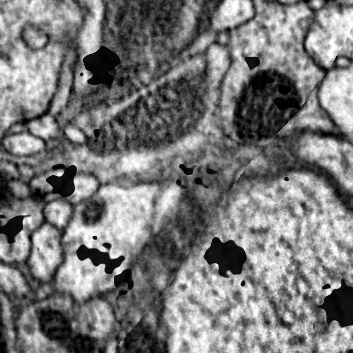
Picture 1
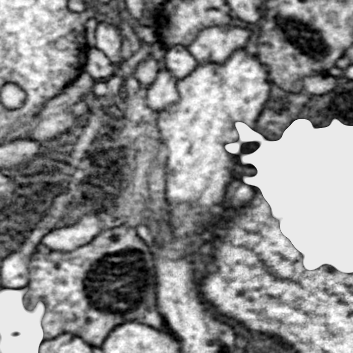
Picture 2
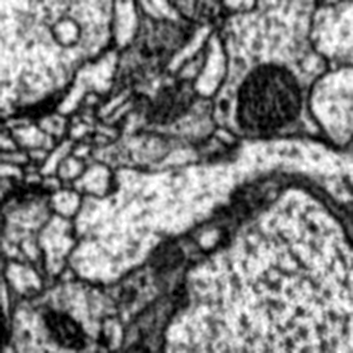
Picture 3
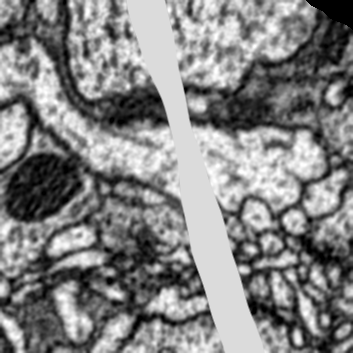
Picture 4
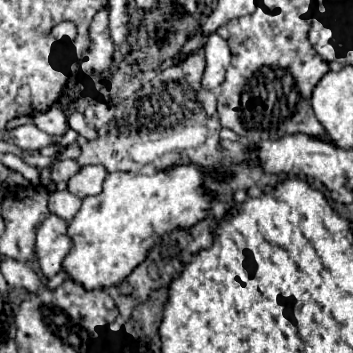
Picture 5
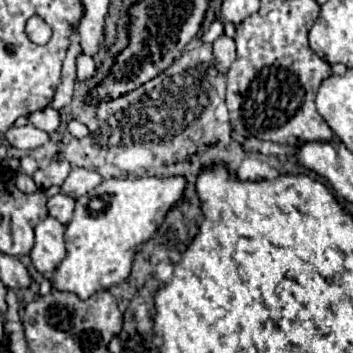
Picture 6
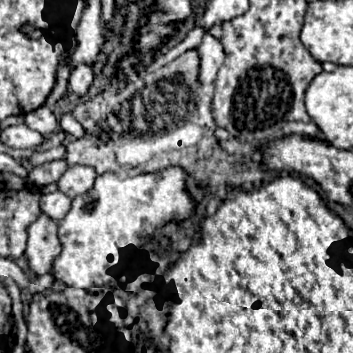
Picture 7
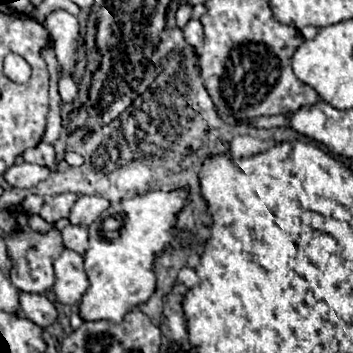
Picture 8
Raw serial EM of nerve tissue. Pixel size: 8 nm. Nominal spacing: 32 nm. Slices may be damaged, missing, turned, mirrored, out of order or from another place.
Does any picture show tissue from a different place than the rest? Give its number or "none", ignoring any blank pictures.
none

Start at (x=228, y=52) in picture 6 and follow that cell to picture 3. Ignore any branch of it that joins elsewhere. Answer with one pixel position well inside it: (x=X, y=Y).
(x=211, y=77)

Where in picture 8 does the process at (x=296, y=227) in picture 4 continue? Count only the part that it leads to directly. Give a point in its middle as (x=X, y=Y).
(x=76, y=238)

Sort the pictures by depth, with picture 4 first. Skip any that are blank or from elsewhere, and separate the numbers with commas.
4, 3, 2, 5, 7, 1, 6, 8

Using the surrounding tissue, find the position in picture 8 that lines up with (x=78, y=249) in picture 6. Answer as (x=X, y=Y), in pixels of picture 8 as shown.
(x=101, y=274)

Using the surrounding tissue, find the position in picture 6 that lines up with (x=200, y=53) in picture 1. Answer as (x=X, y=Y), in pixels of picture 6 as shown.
(x=204, y=46)

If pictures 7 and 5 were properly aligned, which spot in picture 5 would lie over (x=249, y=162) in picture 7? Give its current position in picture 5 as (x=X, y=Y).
(x=257, y=163)

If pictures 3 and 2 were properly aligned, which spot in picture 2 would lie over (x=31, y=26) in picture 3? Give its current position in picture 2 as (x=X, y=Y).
(x=0, y=63)

